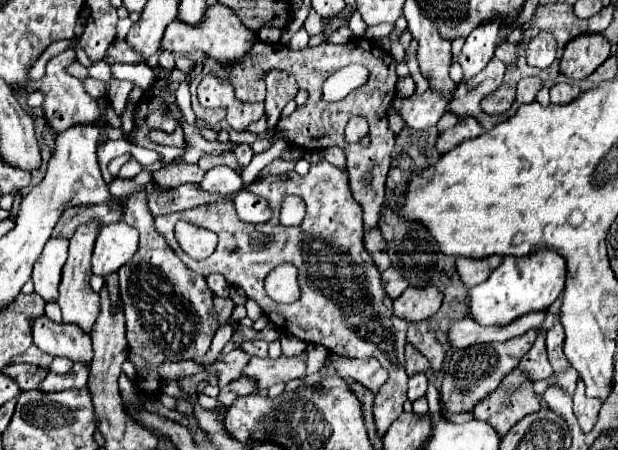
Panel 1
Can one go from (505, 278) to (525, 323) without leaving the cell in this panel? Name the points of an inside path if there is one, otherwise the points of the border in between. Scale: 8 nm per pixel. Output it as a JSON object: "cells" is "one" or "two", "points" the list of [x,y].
{"cells":"two","points":[[468,316],[482,325],[507,325],[514,319],[530,314],[532,311],[548,310]]}

